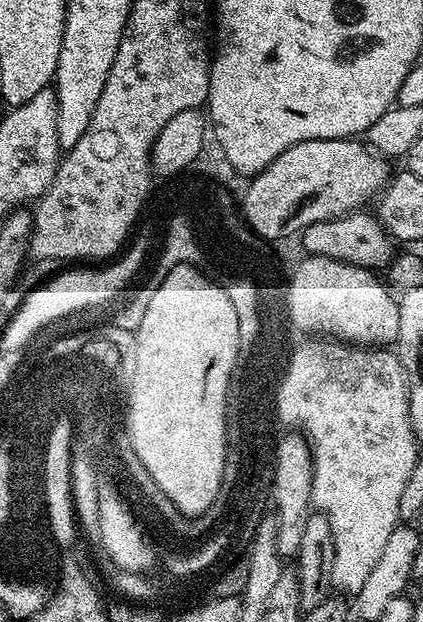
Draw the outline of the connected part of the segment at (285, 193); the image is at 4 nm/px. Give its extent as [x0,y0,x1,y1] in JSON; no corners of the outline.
[239,138,391,242]

